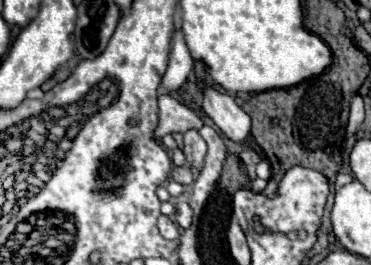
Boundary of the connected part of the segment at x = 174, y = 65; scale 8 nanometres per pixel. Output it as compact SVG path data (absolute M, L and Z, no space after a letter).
M176 24L176 30L174 30L174 38L172 38L172 52L170 52L170 62L168 62L168 70L162 78L162 86L166 92L172 92L172 90L178 90L188 74L192 72L194 68L194 62L192 62L192 56L188 52L188 46L184 44L184 34L182 34L182 28L180 24Z

